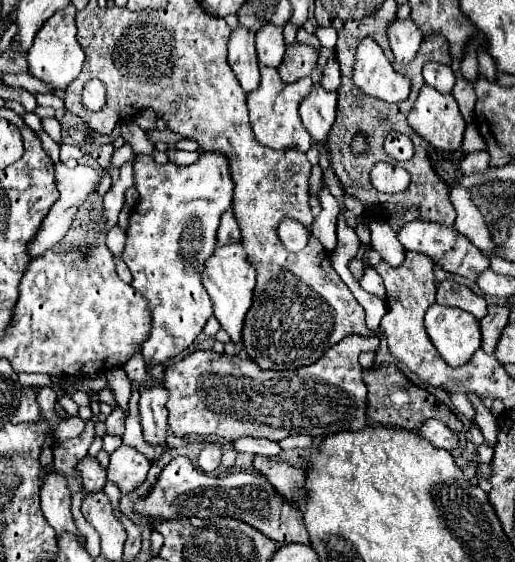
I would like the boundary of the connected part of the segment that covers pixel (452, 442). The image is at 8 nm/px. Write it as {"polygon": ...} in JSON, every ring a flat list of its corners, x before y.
{"polygon":[[427,420,427,422,423,422,423,426,417,430,417,434,423,436,425,440,429,440,433,446,449,450,449,452,459,446,459,436,453,430,449,430,439,420]]}

